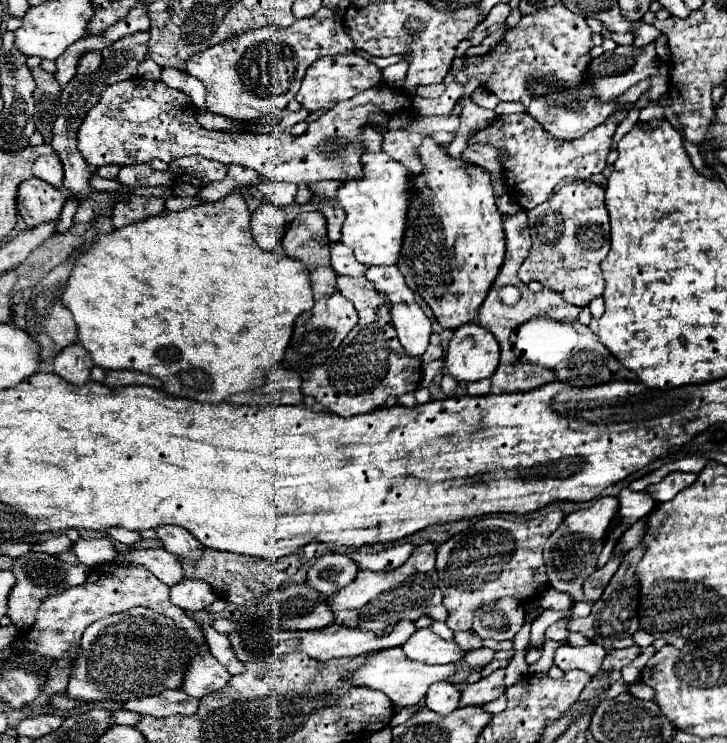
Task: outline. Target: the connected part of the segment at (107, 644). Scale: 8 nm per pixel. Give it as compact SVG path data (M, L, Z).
M132 607L92 623L81 639L80 655L72 665L66 697L84 703L126 703L158 695L166 689L182 689L188 663L198 655L198 643L190 641L170 617L146 607Z

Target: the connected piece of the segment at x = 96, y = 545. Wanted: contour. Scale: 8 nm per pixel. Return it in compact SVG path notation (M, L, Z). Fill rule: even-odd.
M100 537L100 539L80 539L74 543L76 557L80 559L80 563L88 565L88 567L96 567L102 563L112 563L118 549L114 547L114 543L108 537Z

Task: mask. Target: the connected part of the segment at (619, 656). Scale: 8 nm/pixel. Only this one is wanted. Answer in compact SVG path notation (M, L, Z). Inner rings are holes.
M626 647L626 649L612 649L610 653L606 653L606 657L602 659L600 669L608 671L608 669L622 669L626 667L634 657L638 657L638 647Z

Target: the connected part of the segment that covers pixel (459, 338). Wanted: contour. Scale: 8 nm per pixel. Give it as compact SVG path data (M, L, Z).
M466 323L454 331L444 355L444 373L456 381L480 381L492 377L498 367L500 347L490 331Z

